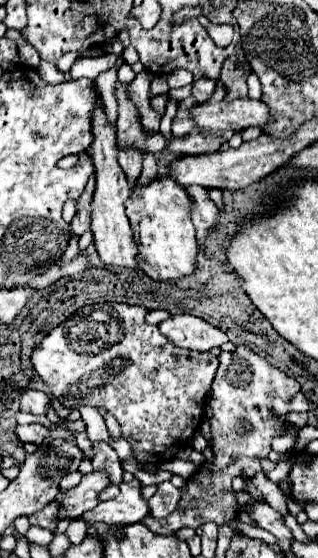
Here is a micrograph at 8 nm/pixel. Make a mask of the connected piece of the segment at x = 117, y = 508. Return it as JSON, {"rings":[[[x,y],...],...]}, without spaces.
{"rings":[[[133,479],[121,483],[121,493],[111,501],[101,501],[93,511],[83,515],[87,523],[105,523],[105,525],[133,525],[149,515],[149,505],[141,497],[141,481]]]}

